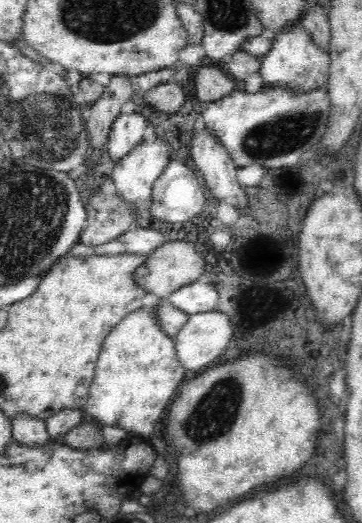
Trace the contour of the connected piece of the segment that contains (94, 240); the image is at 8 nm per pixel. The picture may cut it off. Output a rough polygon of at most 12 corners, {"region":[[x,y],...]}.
{"region":[[98,187],[79,242],[104,245],[136,227],[138,207]]}

